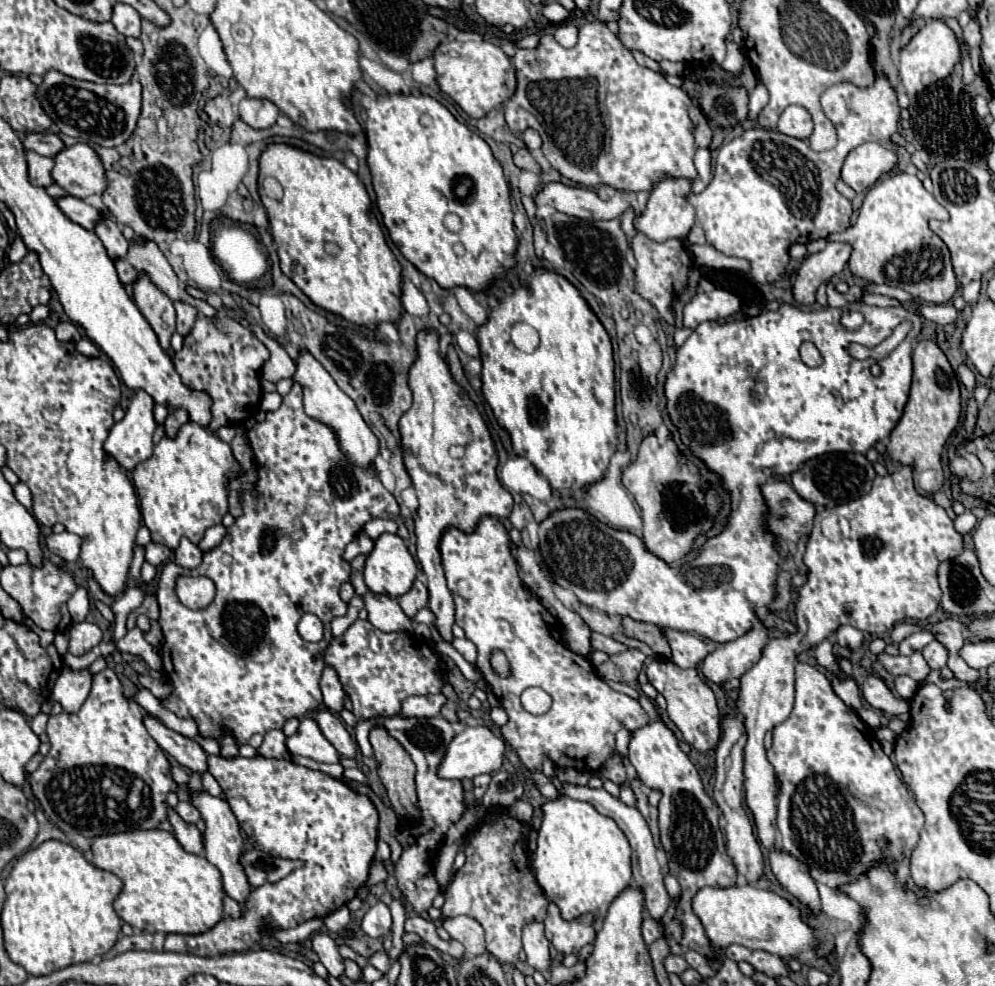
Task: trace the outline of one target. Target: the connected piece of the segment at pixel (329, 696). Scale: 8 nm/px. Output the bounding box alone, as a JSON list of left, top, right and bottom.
[320,667,344,713]

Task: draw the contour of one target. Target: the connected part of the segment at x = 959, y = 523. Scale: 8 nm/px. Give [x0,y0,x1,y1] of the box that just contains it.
[954,511,976,533]

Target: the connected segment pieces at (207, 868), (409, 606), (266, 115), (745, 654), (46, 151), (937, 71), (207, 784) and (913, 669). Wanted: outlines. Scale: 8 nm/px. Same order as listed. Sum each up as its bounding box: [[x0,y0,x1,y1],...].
[[92,831,224,935],[398,579,428,619],[238,99,278,129],[702,627,766,685],[24,131,64,157],[898,19,960,95],[202,773,222,797],[878,653,930,681]]

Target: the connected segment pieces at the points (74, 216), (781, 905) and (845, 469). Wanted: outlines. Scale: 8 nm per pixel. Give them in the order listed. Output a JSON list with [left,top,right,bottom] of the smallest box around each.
[[56,195,100,231],[694,885,818,959],[790,453,876,507]]

